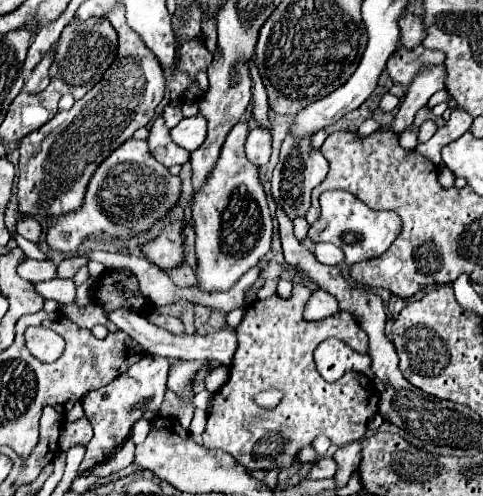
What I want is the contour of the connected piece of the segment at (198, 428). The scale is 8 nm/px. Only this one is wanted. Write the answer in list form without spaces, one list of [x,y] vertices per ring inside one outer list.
[[[196,410],[189,427],[189,432],[191,434],[202,434],[204,428],[206,428],[206,414],[202,410]]]

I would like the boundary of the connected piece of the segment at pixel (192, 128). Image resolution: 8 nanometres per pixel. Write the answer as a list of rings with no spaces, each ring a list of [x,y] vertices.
[[[202,114],[184,118],[176,128],[170,130],[170,134],[178,146],[186,148],[188,152],[194,152],[196,148],[202,146],[206,138],[206,118]]]

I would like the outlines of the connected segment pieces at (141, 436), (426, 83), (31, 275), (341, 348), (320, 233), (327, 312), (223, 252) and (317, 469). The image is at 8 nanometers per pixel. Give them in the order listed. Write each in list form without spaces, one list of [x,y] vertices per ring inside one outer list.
[[[141,418],[140,420],[138,420],[138,422],[136,422],[136,424],[134,424],[131,435],[126,442],[130,442],[130,440],[132,440],[132,442],[134,442],[135,450],[135,446],[146,439],[150,431],[150,427],[151,421]]]
[[[424,66],[418,72],[418,76],[414,78],[414,82],[408,88],[408,94],[406,94],[398,114],[394,116],[394,120],[390,124],[390,130],[394,134],[408,130],[414,124],[416,112],[428,104],[430,96],[436,90],[444,88],[444,76],[446,76],[444,66]]]
[[[24,260],[18,266],[18,274],[30,282],[46,282],[52,278],[58,278],[56,274],[56,266],[50,260],[38,262],[38,260]]]
[[[338,338],[324,340],[316,352],[314,360],[318,366],[318,372],[326,382],[340,380],[346,372],[357,372],[373,379],[371,359],[368,354],[359,354],[352,350],[348,344],[344,344]]]
[[[326,190],[320,196],[320,210],[322,210],[320,220],[310,226],[310,240],[330,242],[342,248],[346,254],[348,266],[382,256],[402,230],[402,222],[398,214],[388,212],[388,210],[386,212],[372,210],[364,202],[360,202],[354,194],[344,192],[344,190]]]
[[[318,288],[310,294],[306,308],[304,308],[304,320],[320,320],[326,316],[332,316],[338,312],[338,302],[332,294],[328,294],[326,290]]]
[[[240,120],[222,146],[220,160],[210,174],[206,190],[194,194],[194,222],[196,222],[196,254],[198,254],[198,288],[206,292],[228,290],[238,278],[260,262],[270,250],[272,218],[266,202],[266,192],[258,176],[258,168],[246,158],[244,142],[248,136],[248,122]]]
[[[320,458],[312,464],[310,472],[308,472],[308,478],[310,480],[320,480],[320,478],[330,478],[336,474],[336,462],[332,458]]]

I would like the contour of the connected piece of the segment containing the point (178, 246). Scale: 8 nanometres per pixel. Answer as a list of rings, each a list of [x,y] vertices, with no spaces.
[[[174,222],[164,226],[164,230],[154,240],[142,244],[140,250],[152,266],[160,270],[170,270],[180,266],[186,258],[184,240],[186,240],[184,226],[180,222]]]

